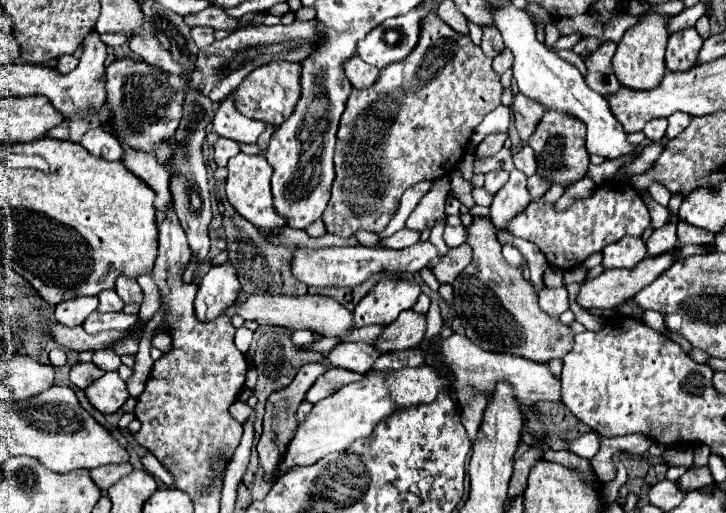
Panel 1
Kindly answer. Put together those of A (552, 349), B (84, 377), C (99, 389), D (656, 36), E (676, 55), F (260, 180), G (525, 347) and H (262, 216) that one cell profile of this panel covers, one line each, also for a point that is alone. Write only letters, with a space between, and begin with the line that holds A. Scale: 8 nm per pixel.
A G
B
C
D
E
F H

